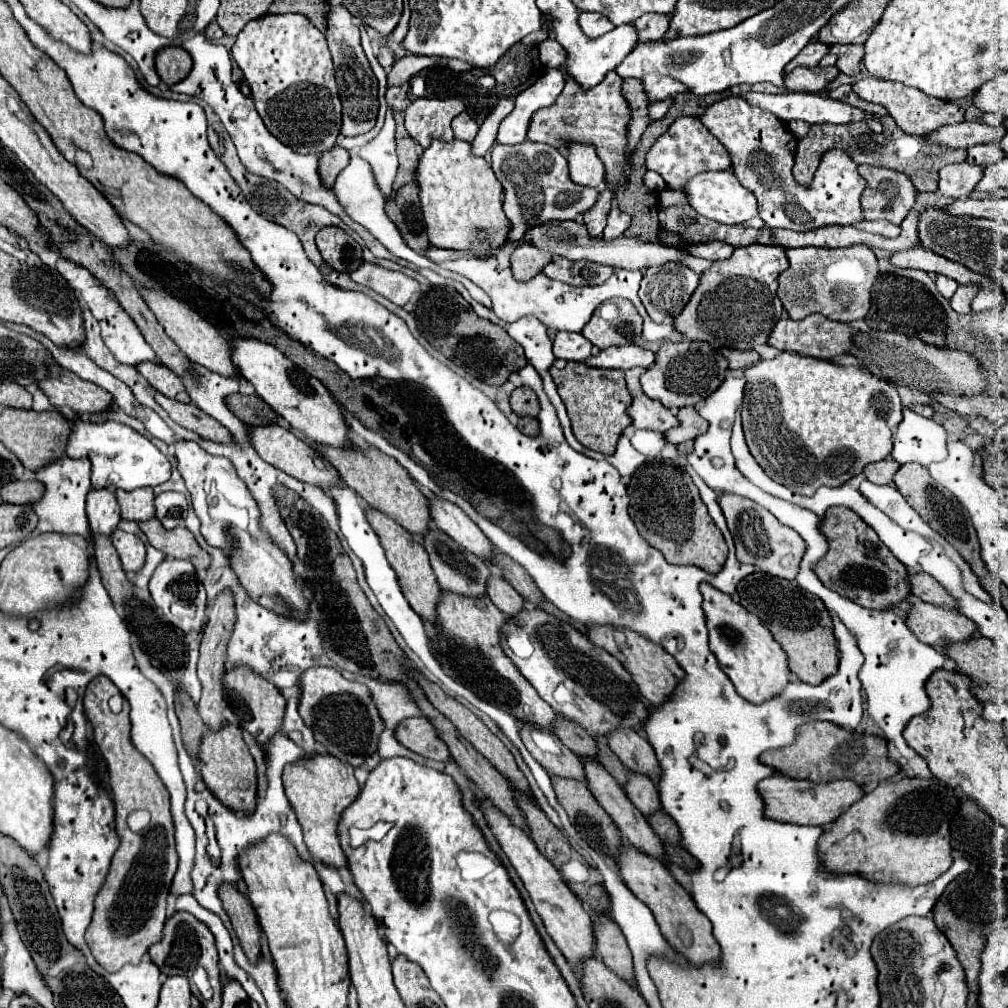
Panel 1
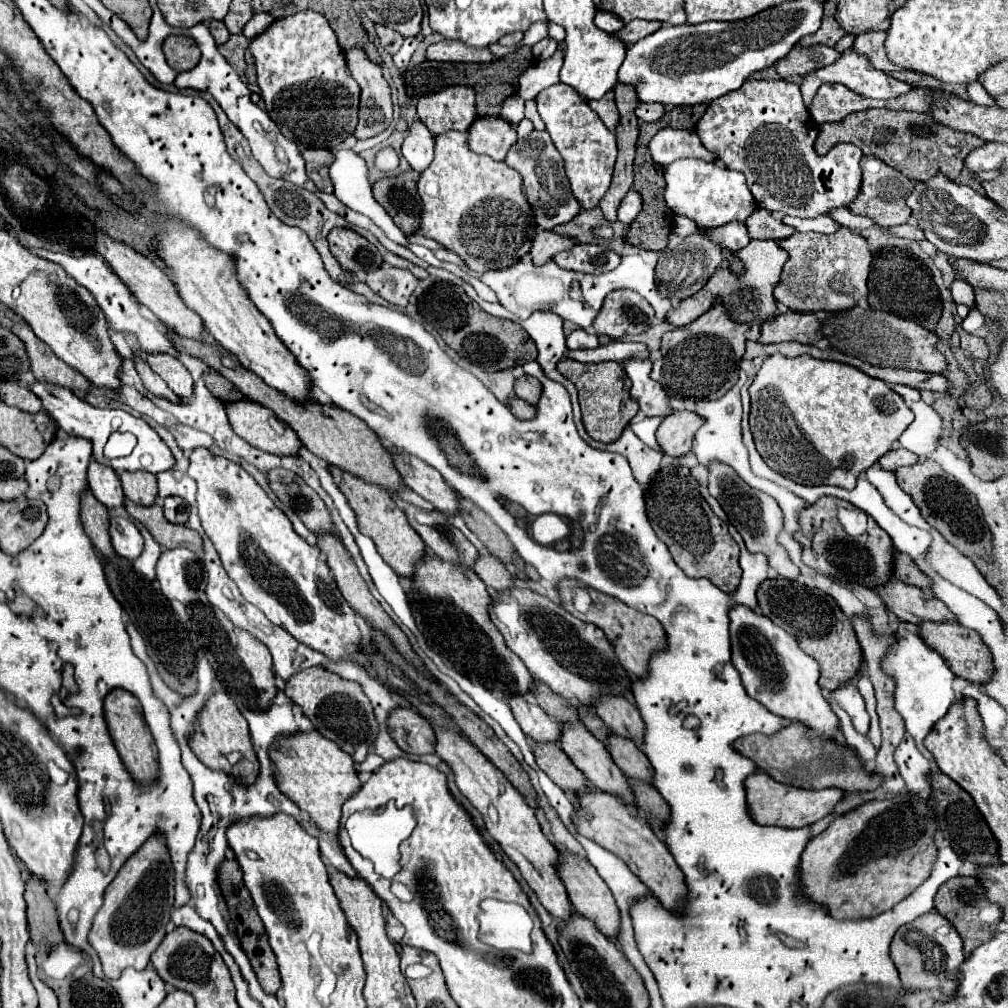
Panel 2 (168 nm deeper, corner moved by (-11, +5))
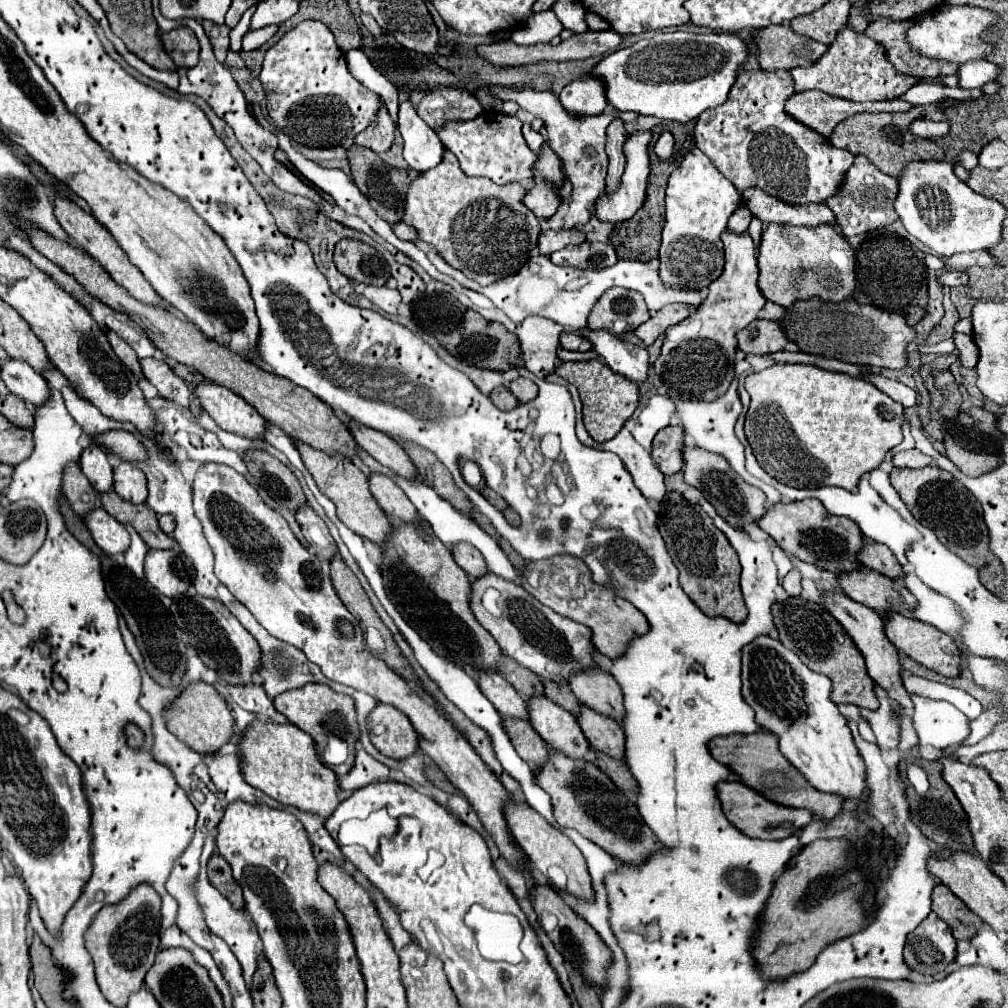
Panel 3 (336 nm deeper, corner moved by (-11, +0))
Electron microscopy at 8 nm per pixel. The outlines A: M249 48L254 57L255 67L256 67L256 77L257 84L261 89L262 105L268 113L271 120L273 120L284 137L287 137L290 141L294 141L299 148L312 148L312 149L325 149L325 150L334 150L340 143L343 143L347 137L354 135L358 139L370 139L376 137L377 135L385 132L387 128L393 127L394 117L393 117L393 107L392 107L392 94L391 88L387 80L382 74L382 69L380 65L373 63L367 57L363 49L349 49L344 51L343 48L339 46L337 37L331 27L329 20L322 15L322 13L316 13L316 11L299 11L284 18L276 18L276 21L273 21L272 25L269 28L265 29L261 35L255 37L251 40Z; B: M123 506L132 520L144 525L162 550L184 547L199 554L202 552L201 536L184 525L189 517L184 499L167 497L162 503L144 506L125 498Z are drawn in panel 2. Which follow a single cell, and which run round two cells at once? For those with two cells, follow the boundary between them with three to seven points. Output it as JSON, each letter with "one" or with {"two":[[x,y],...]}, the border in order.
{"A":{"two":[[344,51],[346,67],[360,88],[354,134]]},"B":{"two":[[161,503],[163,515],[170,522],[183,524]]}}

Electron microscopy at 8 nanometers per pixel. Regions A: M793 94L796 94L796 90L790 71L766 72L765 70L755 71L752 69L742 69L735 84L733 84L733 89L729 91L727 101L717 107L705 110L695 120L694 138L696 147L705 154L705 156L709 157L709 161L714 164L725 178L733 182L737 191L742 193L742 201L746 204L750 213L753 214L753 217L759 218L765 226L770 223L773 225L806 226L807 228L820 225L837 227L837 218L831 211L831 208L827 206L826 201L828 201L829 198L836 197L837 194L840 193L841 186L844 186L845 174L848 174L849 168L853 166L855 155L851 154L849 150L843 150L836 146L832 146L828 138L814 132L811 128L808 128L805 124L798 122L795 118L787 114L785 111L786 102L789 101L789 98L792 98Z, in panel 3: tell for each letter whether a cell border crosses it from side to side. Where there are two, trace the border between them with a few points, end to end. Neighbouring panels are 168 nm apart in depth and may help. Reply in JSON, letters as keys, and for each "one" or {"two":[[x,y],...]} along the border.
{"A":{"two":[[742,193],[747,189],[757,188],[777,200],[790,205],[825,203]]}}

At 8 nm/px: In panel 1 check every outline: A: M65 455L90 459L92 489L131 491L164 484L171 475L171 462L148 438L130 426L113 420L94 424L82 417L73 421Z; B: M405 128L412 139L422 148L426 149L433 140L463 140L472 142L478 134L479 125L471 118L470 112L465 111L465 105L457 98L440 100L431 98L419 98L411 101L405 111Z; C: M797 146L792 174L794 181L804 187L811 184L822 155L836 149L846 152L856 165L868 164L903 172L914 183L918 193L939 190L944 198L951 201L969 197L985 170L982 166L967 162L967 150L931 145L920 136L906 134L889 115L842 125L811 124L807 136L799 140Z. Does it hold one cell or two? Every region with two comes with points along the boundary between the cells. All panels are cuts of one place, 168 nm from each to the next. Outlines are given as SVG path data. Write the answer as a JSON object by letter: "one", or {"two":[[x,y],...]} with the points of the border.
{"A":"one","B":{"two":[[465,111],[458,113],[450,123],[454,139]]},"C":{"two":[[966,161],[947,163],[939,170],[939,189]]}}

